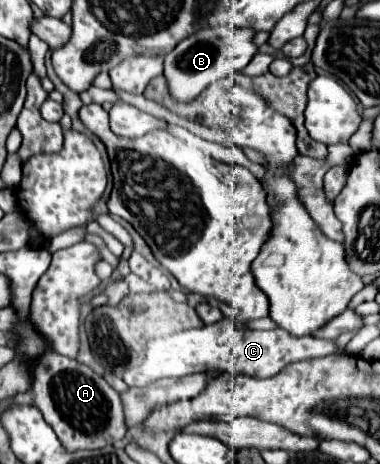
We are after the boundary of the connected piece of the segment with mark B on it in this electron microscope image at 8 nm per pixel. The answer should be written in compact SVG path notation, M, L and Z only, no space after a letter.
M231 25L205 27L185 37L169 55L165 55L165 77L173 97L177 97L177 101L191 101L209 83L245 69L259 49L253 39L255 29L235 29Z

